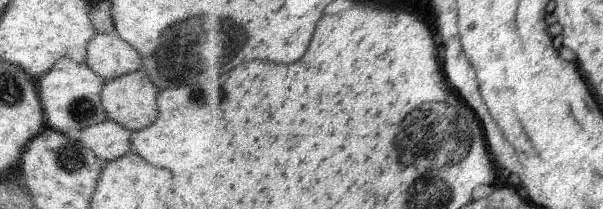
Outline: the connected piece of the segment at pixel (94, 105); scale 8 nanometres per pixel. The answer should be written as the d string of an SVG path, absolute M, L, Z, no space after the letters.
M68 57L59 59L46 75L36 80L40 101L44 108L46 127L67 134L68 131L74 129L82 131L97 123L102 123L106 120L106 111L104 111L104 107L102 107L101 93L106 82L105 77L98 75L96 71L92 71L92 68L87 63L79 64Z

